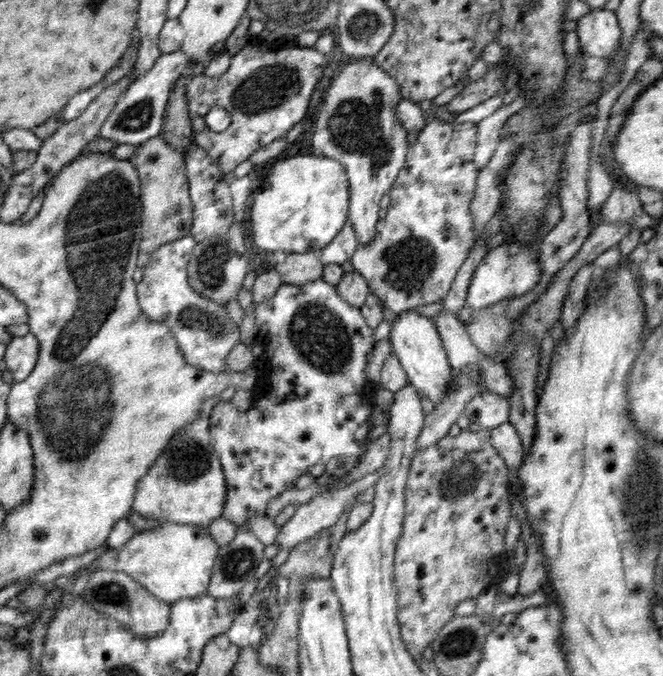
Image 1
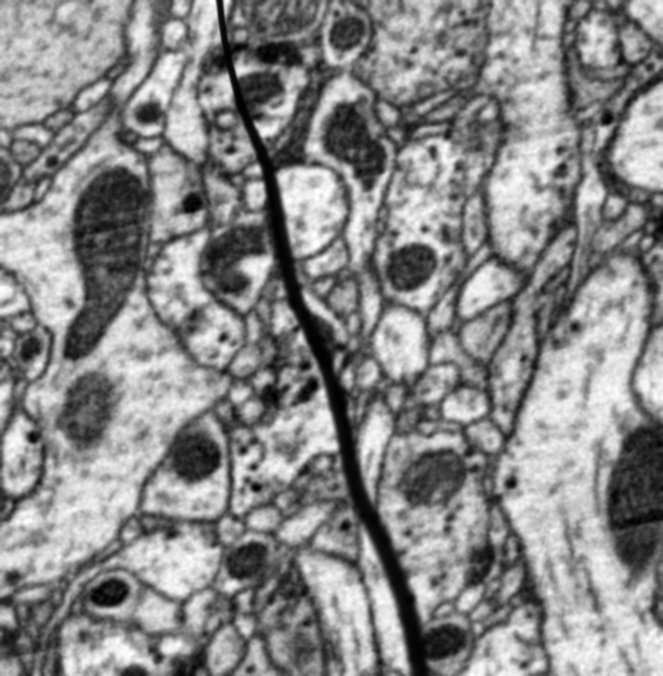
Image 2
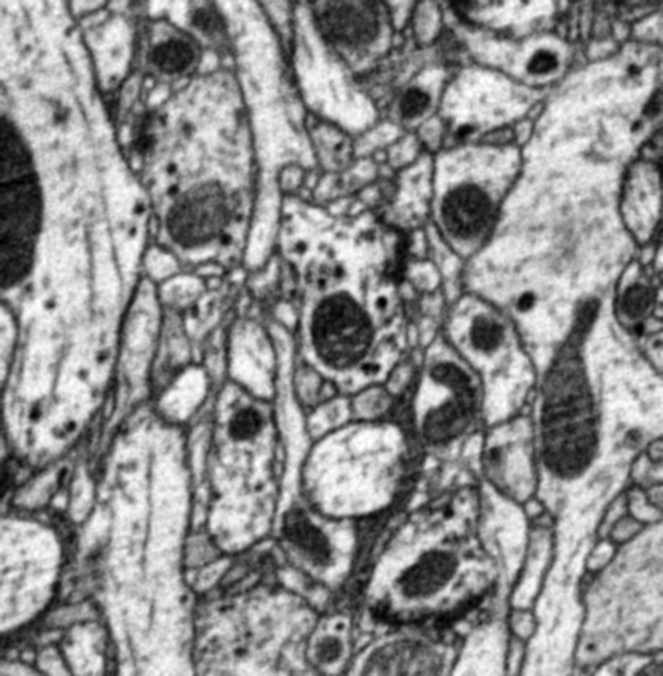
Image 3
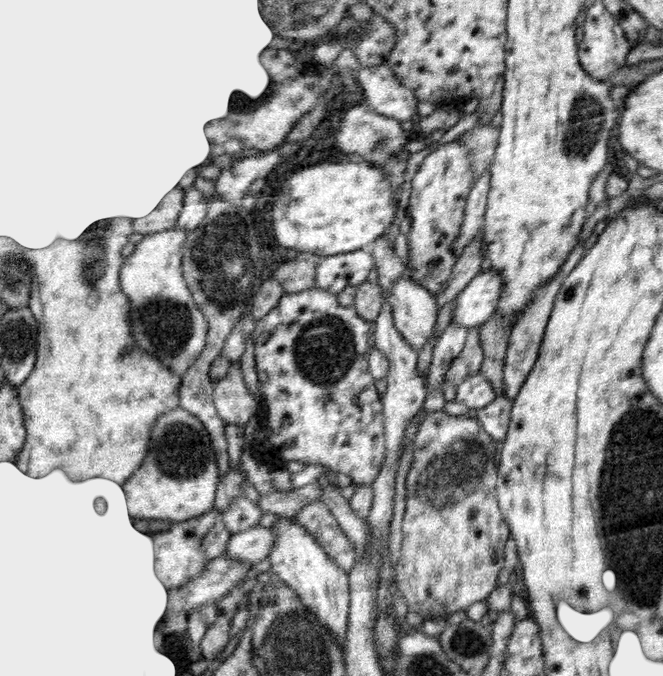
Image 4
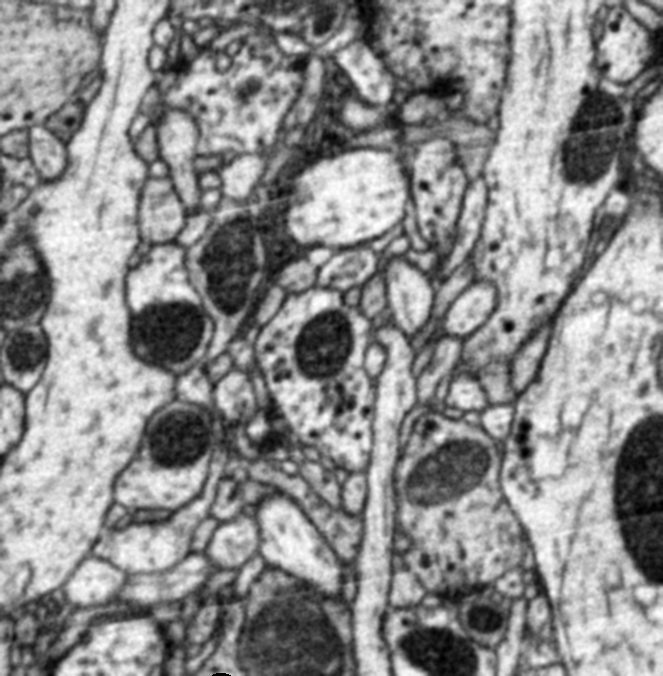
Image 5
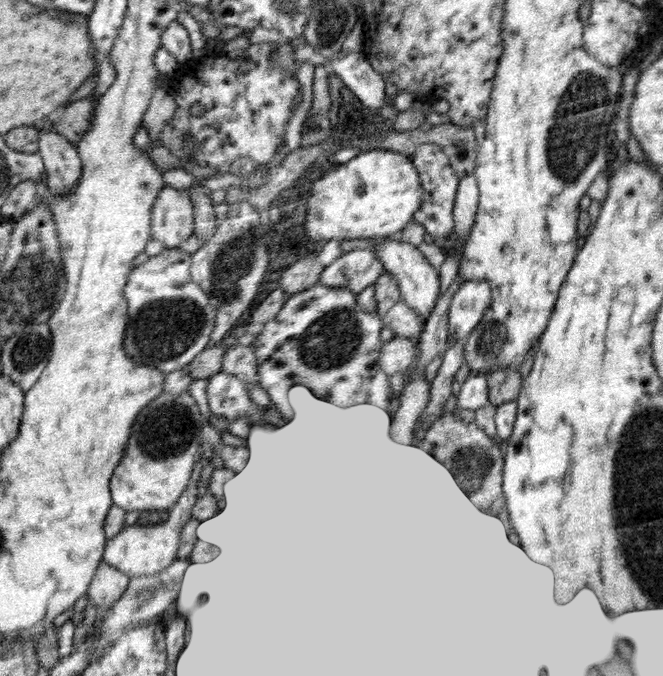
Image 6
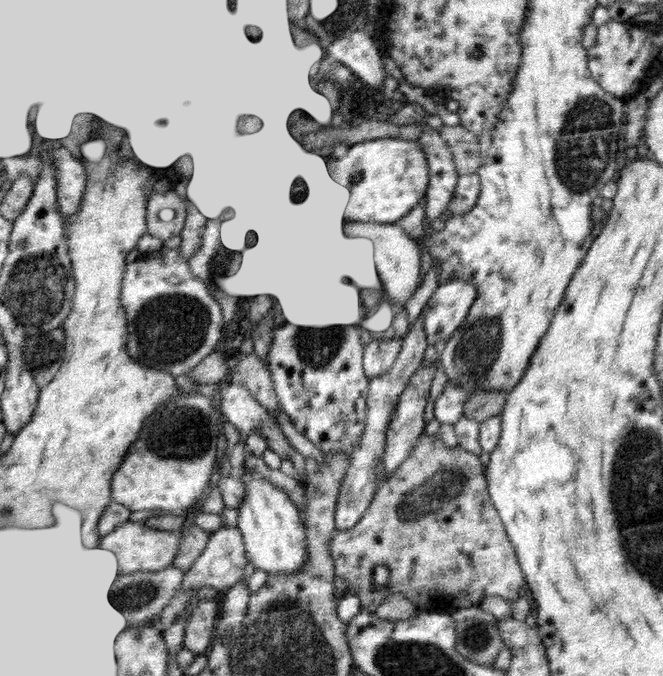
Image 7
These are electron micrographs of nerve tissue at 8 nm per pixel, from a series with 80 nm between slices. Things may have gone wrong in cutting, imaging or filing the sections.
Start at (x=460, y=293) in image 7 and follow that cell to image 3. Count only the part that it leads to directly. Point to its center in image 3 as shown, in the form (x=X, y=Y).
(x=177, y=402)

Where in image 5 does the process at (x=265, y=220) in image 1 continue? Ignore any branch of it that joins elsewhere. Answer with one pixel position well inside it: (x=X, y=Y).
(x=352, y=198)

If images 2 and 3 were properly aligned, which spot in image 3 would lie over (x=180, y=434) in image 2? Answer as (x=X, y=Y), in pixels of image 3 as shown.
(x=482, y=225)

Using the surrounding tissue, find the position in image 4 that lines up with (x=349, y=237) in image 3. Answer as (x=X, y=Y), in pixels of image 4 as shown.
(x=308, y=441)

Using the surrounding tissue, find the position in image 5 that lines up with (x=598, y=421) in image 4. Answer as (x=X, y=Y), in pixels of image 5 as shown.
(x=615, y=424)

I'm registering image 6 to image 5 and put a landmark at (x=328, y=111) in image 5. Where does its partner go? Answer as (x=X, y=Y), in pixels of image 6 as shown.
(x=335, y=122)

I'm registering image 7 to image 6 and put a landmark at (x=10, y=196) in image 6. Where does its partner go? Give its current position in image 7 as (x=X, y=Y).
(x=9, y=200)

